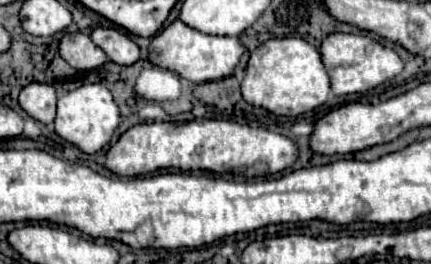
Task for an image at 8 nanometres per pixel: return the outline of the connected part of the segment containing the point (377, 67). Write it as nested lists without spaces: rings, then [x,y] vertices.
[[[331,33],[329,37],[325,37],[321,41],[319,53],[321,53],[321,61],[331,77],[333,95],[349,95],[349,93],[369,91],[369,89],[381,85],[383,81],[393,79],[403,69],[403,61],[399,59],[399,55],[393,49],[383,47],[375,39],[363,37],[363,35]]]

